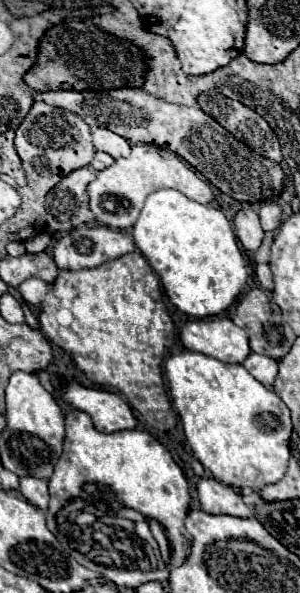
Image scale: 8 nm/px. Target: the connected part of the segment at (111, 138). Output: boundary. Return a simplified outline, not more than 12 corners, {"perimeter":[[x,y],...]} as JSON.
{"perimeter":[[92,129],[96,151],[114,159],[130,155],[128,141],[104,129]]}

